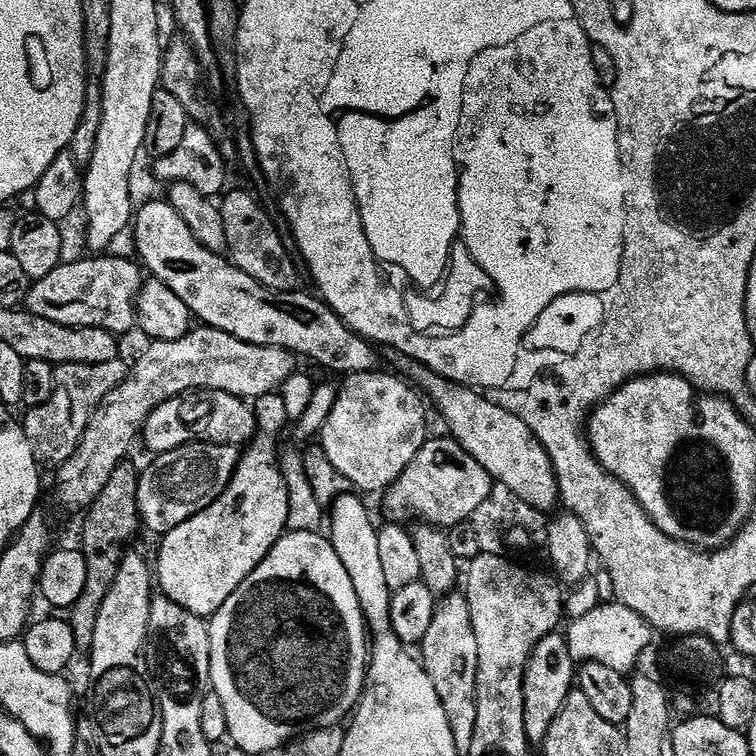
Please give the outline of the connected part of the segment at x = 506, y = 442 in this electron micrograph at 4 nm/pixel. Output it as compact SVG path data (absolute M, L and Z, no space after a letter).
M384 348L382 356L393 364L391 367L403 379L411 382L429 401L436 403L438 411L444 415L444 420L448 423L451 439L457 440L464 449L474 457L474 459L488 471L489 476L498 484L505 484L518 499L524 499L537 513L548 512L560 500L560 485L556 479L556 469L552 467L552 460L548 456L548 451L544 448L544 443L537 438L526 426L526 422L521 416L516 415L511 407L503 408L500 404L495 404L492 400L487 400L487 395L481 394L475 388L466 388L462 384L456 384L453 380L438 375L433 368L427 368L422 362L410 358L393 348Z

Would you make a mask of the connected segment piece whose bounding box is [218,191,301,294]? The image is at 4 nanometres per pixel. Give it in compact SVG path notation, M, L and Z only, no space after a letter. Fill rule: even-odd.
M230 192L219 201L218 207L226 226L227 255L232 263L271 292L287 294L297 291L301 287L300 272L296 269L294 256L292 261L292 256L288 253L289 241L286 236L284 241L283 234L276 229L271 214L260 205L258 197L251 196L248 192Z

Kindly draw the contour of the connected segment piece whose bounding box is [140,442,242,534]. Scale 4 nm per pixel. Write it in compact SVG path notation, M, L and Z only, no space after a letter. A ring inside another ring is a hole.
M193 442L184 447L188 452L183 448L173 450L176 456L184 456L184 460L176 460L176 480L172 480L172 488L180 488L180 492L184 492L184 500L180 500L176 508L168 508L168 504L160 504L160 500L152 500L152 504L144 500L144 510L140 513L143 523L147 527L149 524L154 531L161 534L182 526L188 519L194 518L215 503L230 486L242 455L241 449L234 444ZM196 488L200 488L200 492L196 492Z

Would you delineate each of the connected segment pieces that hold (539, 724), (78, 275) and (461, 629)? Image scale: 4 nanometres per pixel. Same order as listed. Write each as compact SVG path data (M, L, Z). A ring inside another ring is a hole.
M563 635L547 636L532 649L528 667L524 670L524 721L529 745L543 745L552 724L564 709L569 692L573 691L577 676L578 661L570 654Z
M96 254L93 260L61 263L46 278L35 281L28 292L27 311L38 318L50 318L71 328L101 328L107 332L123 334L138 324L138 301L142 291L142 268L135 259Z
M452 594L443 599L436 609L436 623L430 626L426 638L422 641L424 656L422 663L428 671L430 682L434 682L434 690L442 702L452 733L457 745L468 750L472 747L472 739L476 733L476 709L478 707L478 638L472 625L472 611L468 609L467 595Z

